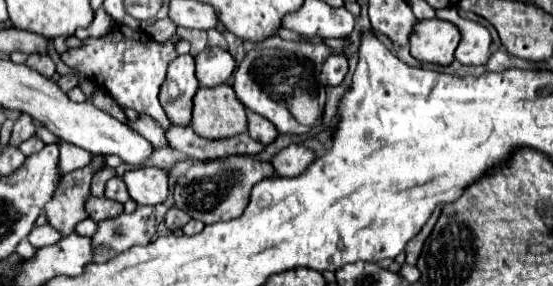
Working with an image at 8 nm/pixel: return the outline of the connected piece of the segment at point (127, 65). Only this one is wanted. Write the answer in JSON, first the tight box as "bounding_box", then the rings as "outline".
{"bounding_box":[61,24,181,130],"outline":[[[115,24],[105,36],[85,38],[83,46],[63,52],[61,60],[69,68],[101,86],[121,108],[133,108],[139,114],[147,114],[157,120],[163,130],[169,130],[171,122],[159,104],[159,86],[165,80],[167,64],[177,58],[175,44],[179,40],[181,38],[175,34],[171,40],[161,44],[125,24]]]}

